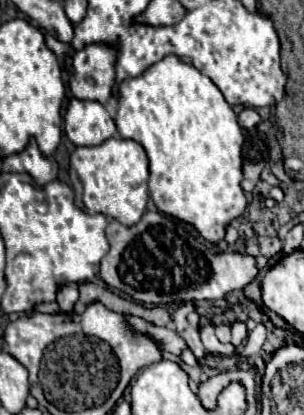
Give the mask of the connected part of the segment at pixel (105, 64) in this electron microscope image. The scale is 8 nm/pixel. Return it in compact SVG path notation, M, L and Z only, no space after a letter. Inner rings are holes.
M91 44L81 52L75 52L73 74L69 80L69 88L75 98L101 104L111 98L115 64L109 56L115 56L115 50L103 44Z

